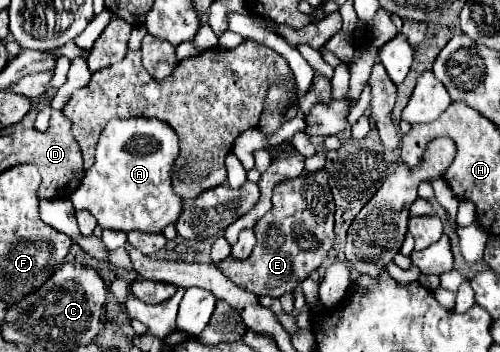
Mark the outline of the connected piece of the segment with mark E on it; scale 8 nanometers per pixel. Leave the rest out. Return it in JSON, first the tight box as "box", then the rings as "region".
{"box":[218,169,334,299],"region":[[[320,169],[318,173],[304,173],[302,177],[278,185],[278,189],[274,189],[270,213],[266,213],[254,225],[254,229],[256,229],[256,247],[252,255],[246,261],[224,259],[222,263],[218,263],[218,267],[230,281],[246,289],[248,293],[268,295],[272,299],[278,299],[284,293],[292,293],[310,273],[314,273],[324,263],[334,243],[334,201],[328,187],[328,175]]]}

